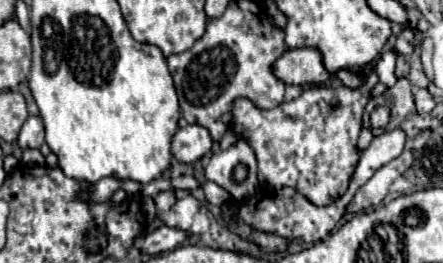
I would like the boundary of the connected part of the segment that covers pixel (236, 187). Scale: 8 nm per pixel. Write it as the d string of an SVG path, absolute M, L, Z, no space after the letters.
M238 139L226 151L212 155L206 165L206 179L224 187L236 201L248 201L258 189L254 149Z

